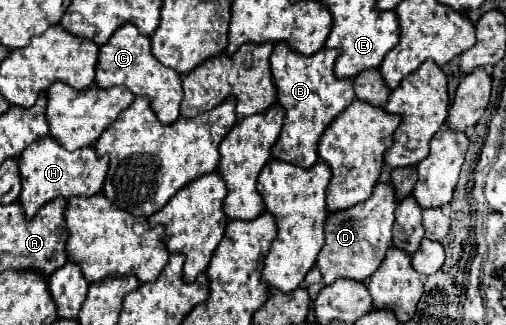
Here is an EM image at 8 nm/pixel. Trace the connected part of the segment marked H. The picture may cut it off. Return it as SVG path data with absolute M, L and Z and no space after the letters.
M43 137L29 145L19 157L19 177L21 177L21 195L19 195L19 205L25 211L25 219L31 219L41 205L47 201L53 201L57 197L71 199L77 195L91 197L101 191L101 185L105 181L109 157L97 157L93 147L85 147L79 151L67 151L63 149L53 137Z

